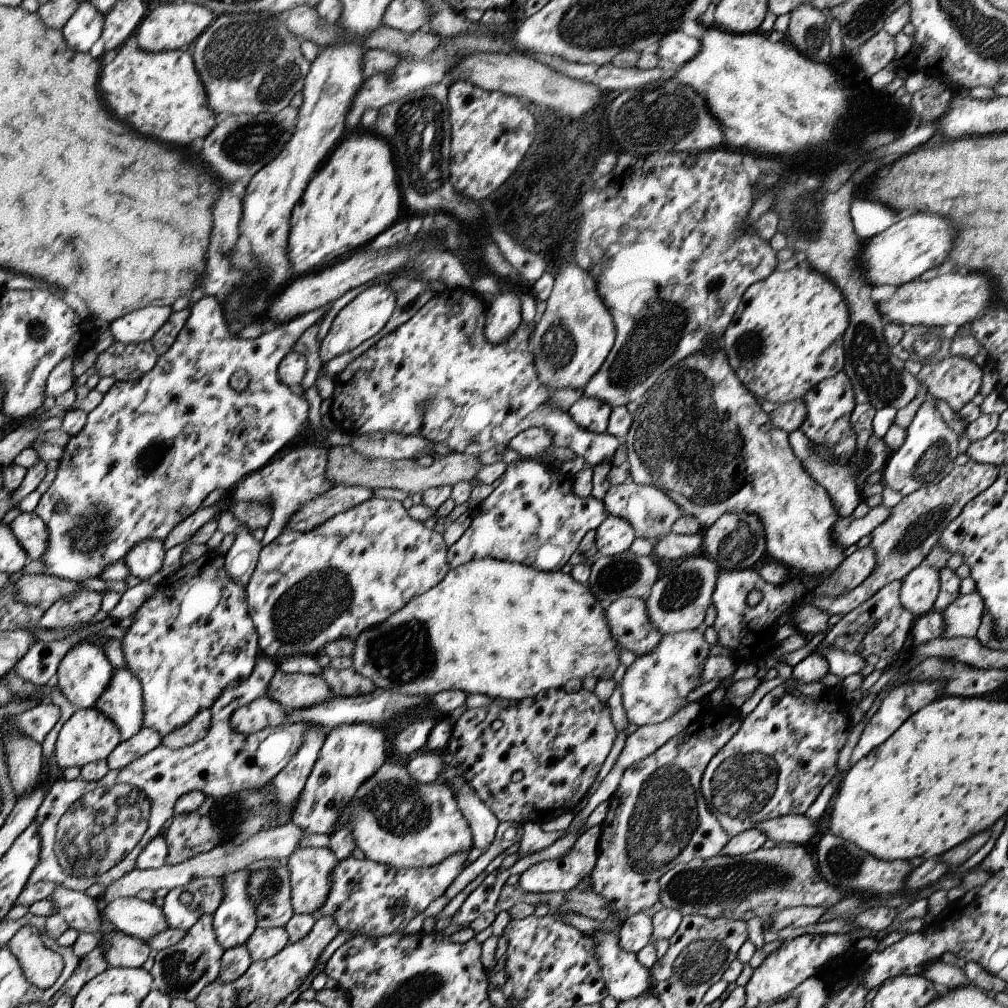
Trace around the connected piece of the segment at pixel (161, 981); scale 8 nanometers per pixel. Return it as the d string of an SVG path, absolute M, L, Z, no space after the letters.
M208 913L202 914L200 920L187 932L186 938L182 938L178 944L158 951L152 974L156 990L167 994L171 999L186 998L194 1002L208 985L219 979L223 966L221 956L225 950L222 950L216 938L214 918Z

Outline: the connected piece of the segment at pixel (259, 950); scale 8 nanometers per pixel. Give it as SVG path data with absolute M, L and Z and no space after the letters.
M258 926L246 942L246 950L254 962L268 960L278 954L288 944L288 940L285 928L265 929Z

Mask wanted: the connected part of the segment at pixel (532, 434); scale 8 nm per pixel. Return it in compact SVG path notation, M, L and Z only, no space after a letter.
M538 426L526 428L507 444L508 449L516 450L520 458L524 459L540 457L550 447L552 447L552 434L546 428L538 428Z

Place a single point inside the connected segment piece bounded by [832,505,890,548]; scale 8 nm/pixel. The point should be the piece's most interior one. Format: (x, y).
(847, 531)

